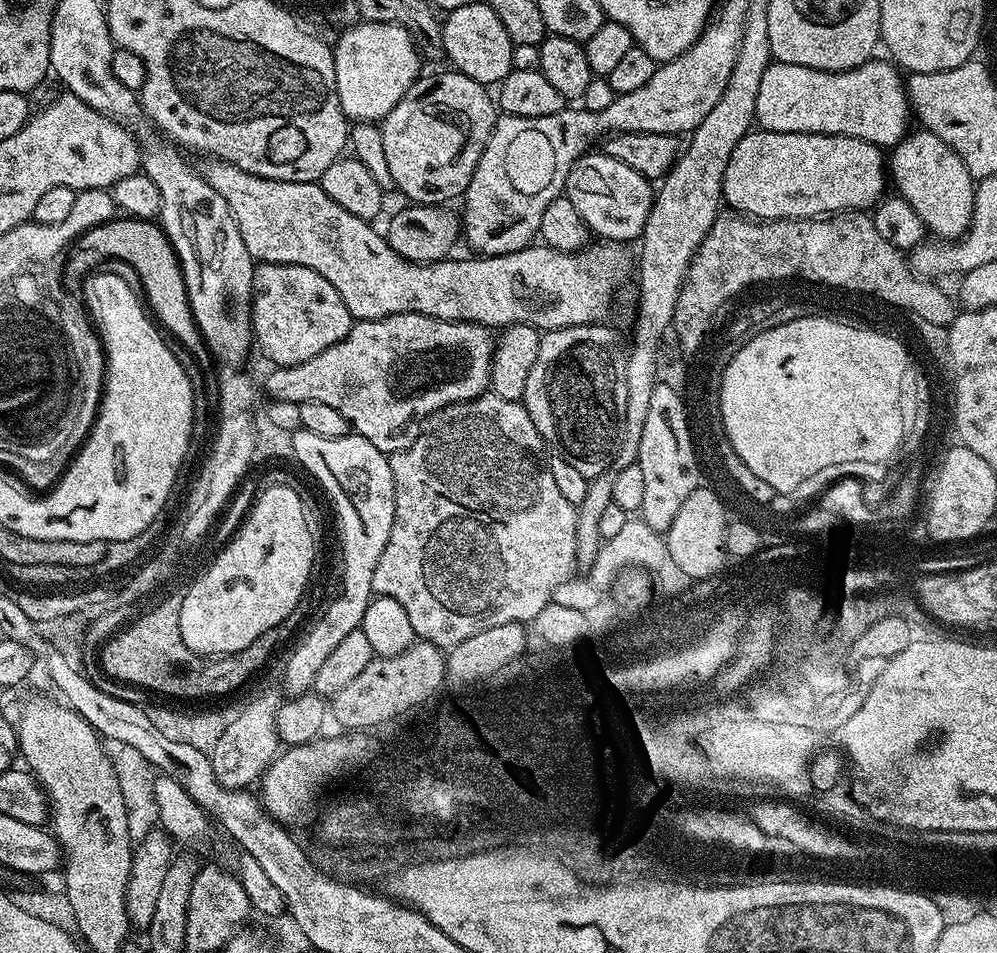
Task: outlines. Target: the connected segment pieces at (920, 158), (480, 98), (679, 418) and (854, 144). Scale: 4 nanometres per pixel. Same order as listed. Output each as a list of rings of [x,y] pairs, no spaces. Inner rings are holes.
[[[927,130],[919,131],[905,136],[891,149],[890,176],[896,179],[895,191],[903,200],[910,202],[910,206],[914,206],[925,229],[933,237],[959,240],[967,233],[974,214],[974,177],[970,170],[966,170],[962,158],[958,158],[958,154],[954,154],[942,138]]]
[[[455,70],[436,72],[433,76],[421,75],[406,90],[406,94],[386,114],[379,125],[382,134],[382,146],[386,150],[386,166],[390,166],[392,183],[405,196],[405,201],[414,204],[447,205],[448,200],[459,201],[470,186],[470,178],[474,178],[474,170],[478,166],[478,158],[482,158],[482,150],[490,138],[496,125],[498,104],[487,87],[474,78]]]
[[[657,383],[654,394],[650,394],[650,411],[646,414],[646,426],[642,426],[642,442],[638,446],[636,455],[636,463],[642,470],[642,479],[646,486],[642,493],[642,506],[638,516],[652,530],[661,534],[667,533],[670,522],[674,522],[674,517],[682,507],[682,502],[686,502],[686,498],[690,498],[690,494],[694,494],[694,490],[701,487],[698,482],[698,462],[692,455],[687,432],[685,432],[684,412],[681,412],[680,406],[682,399],[683,395],[677,389],[675,392],[668,384]]]
[[[750,130],[734,146],[724,175],[722,200],[733,213],[754,220],[807,220],[849,210],[868,210],[885,195],[886,156],[877,144],[834,134],[790,134]]]

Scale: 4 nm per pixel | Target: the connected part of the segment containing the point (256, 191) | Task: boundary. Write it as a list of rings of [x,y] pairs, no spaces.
[[[215,158],[209,159],[207,163],[208,165],[202,168],[202,175],[206,178],[206,182],[210,182],[210,186],[214,186],[214,190],[218,190],[218,194],[222,194],[222,198],[226,198],[226,206],[230,206],[230,214],[234,214],[234,222],[238,222],[238,230],[242,234],[242,242],[246,242],[246,250],[250,250],[253,261],[261,264],[306,266],[306,270],[314,270],[314,274],[322,274],[322,278],[326,278],[326,282],[330,282],[330,286],[334,286],[334,290],[338,290],[338,294],[342,294],[342,302],[346,302],[350,314],[356,320],[377,320],[378,318],[393,316],[394,314],[413,312],[414,314],[426,314],[430,318],[461,320],[467,324],[482,324],[489,330],[500,330],[510,324],[529,324],[530,327],[537,330],[573,328],[574,326],[603,321],[605,319],[604,315],[608,312],[608,307],[612,304],[612,299],[616,296],[616,291],[623,286],[624,279],[631,272],[633,275],[634,272],[633,253],[631,256],[624,249],[627,247],[620,242],[596,242],[596,245],[593,243],[579,252],[559,252],[557,248],[550,248],[543,242],[536,242],[522,250],[511,252],[510,254],[502,254],[501,256],[477,255],[475,258],[472,258],[476,260],[455,260],[455,258],[449,258],[447,260],[439,260],[433,264],[415,264],[409,260],[404,260],[388,245],[388,237],[383,231],[375,232],[372,229],[373,225],[369,221],[350,214],[350,210],[342,210],[342,206],[338,206],[338,202],[334,202],[334,198],[330,198],[330,194],[326,194],[326,190],[322,190],[319,183],[278,182],[270,178],[260,178],[258,174],[248,174],[246,170],[240,170],[238,166],[234,166],[230,162]]]

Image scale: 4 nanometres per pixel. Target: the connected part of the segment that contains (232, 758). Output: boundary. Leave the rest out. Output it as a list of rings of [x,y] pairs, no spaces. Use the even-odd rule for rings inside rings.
[[[264,692],[238,711],[242,718],[224,734],[218,747],[209,755],[211,769],[224,788],[235,790],[249,787],[262,776],[280,752],[279,735],[276,728],[276,712],[280,697],[274,692]]]

